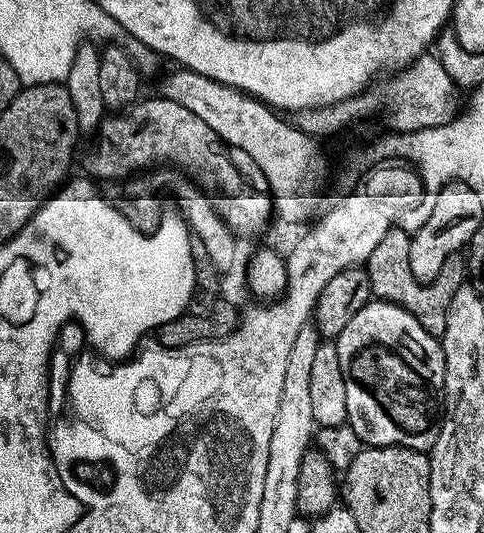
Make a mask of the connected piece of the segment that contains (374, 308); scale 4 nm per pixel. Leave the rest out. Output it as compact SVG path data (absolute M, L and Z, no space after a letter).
M370 300L351 316L351 324L343 328L335 345L352 409L356 413L358 410L362 420L369 425L363 430L364 437L374 446L409 446L422 452L432 451L443 429L445 368L442 343L404 307L393 302Z

